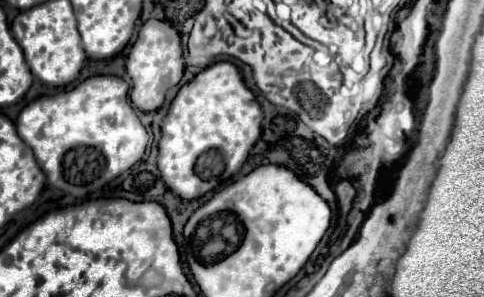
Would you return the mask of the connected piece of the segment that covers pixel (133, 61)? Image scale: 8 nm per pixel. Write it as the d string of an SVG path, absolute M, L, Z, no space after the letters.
M148 19L142 23L138 31L138 39L130 49L130 55L126 59L126 73L132 79L132 105L136 105L140 111L154 111L162 105L164 95L170 87L178 85L184 75L184 57L180 47L180 33L166 21L160 19Z

